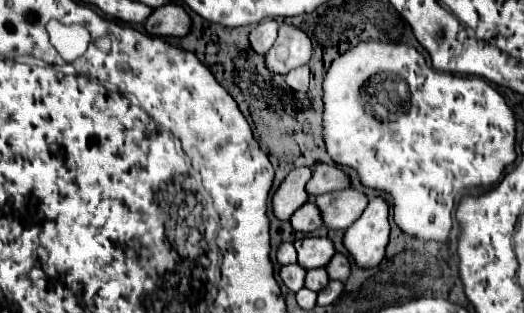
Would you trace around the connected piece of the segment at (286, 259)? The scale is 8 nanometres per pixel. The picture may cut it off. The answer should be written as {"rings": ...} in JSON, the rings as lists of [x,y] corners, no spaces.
{"rings":[[[281,243],[279,251],[277,251],[277,261],[281,265],[289,265],[297,261],[297,251],[293,249],[293,243]]]}

